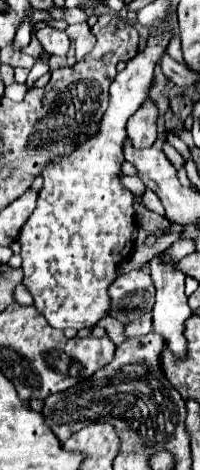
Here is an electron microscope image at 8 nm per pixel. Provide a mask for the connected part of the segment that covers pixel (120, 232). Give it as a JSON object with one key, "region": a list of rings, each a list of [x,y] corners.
{"region":[[[169,22],[151,28],[149,40],[143,52],[127,62],[127,68],[121,70],[111,88],[109,88],[109,108],[103,114],[99,130],[79,144],[71,154],[63,154],[51,158],[45,164],[43,188],[39,190],[37,206],[29,220],[23,224],[17,242],[21,244],[21,258],[23,258],[23,286],[33,296],[33,306],[47,318],[47,322],[57,328],[93,328],[101,318],[109,314],[109,286],[117,278],[117,266],[133,252],[133,230],[137,226],[135,220],[135,194],[123,186],[121,182],[121,164],[123,164],[123,142],[127,138],[125,124],[131,114],[139,110],[139,106],[147,100],[149,88],[153,82],[153,68],[157,60],[163,56],[173,30]]]}

